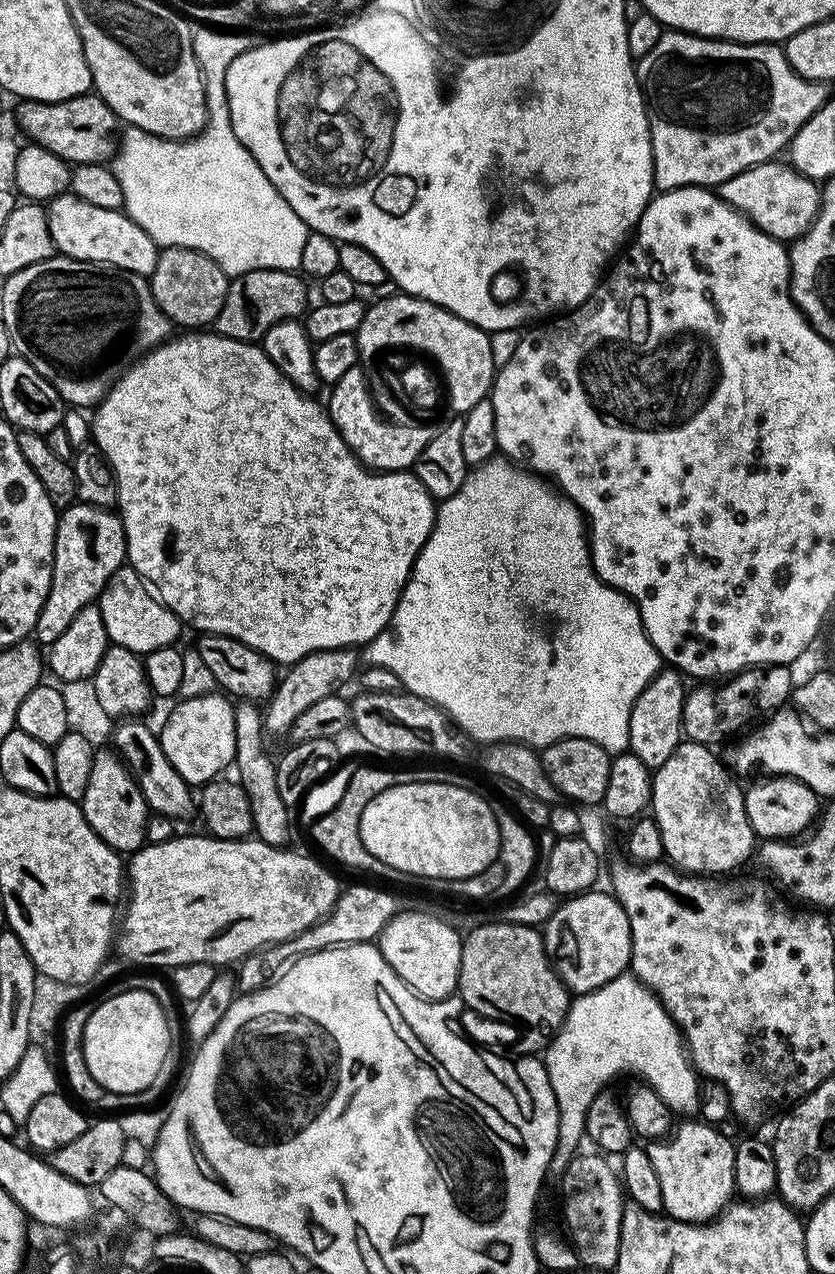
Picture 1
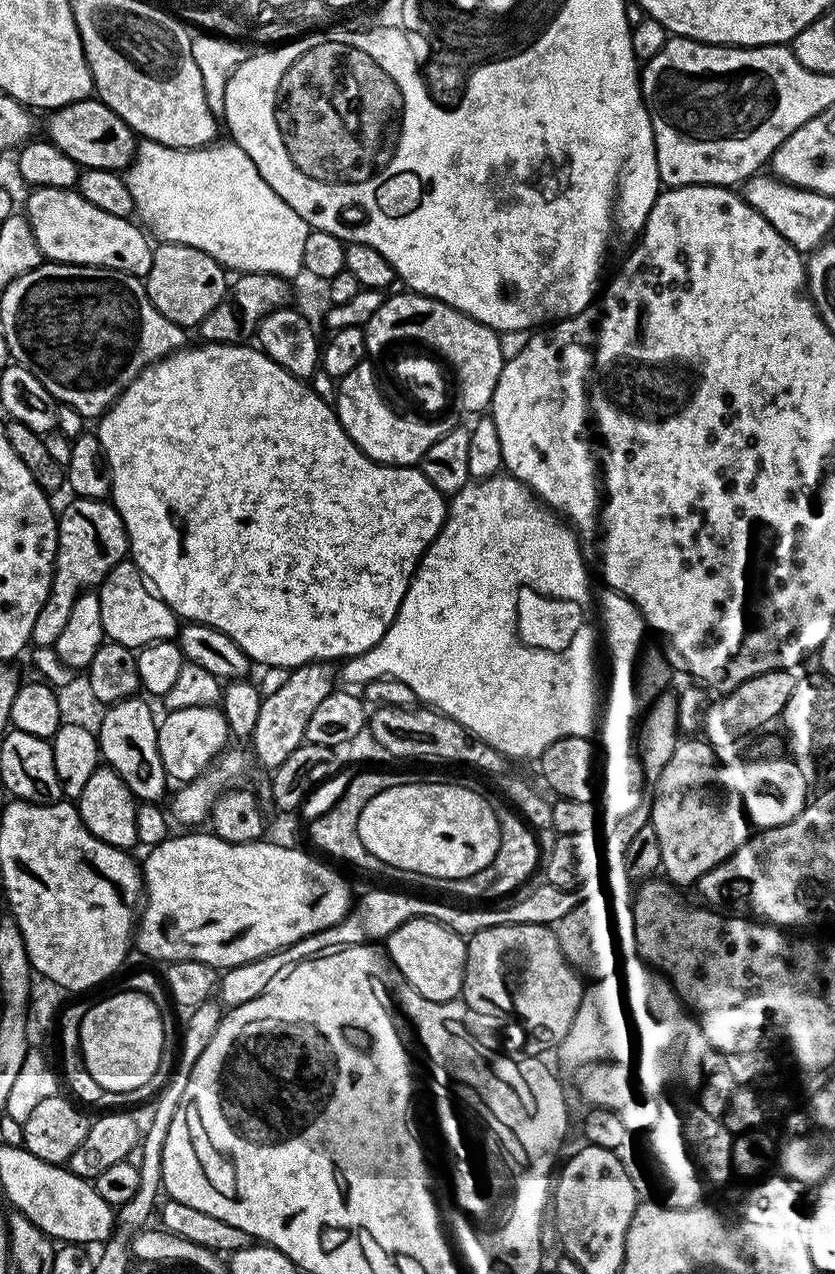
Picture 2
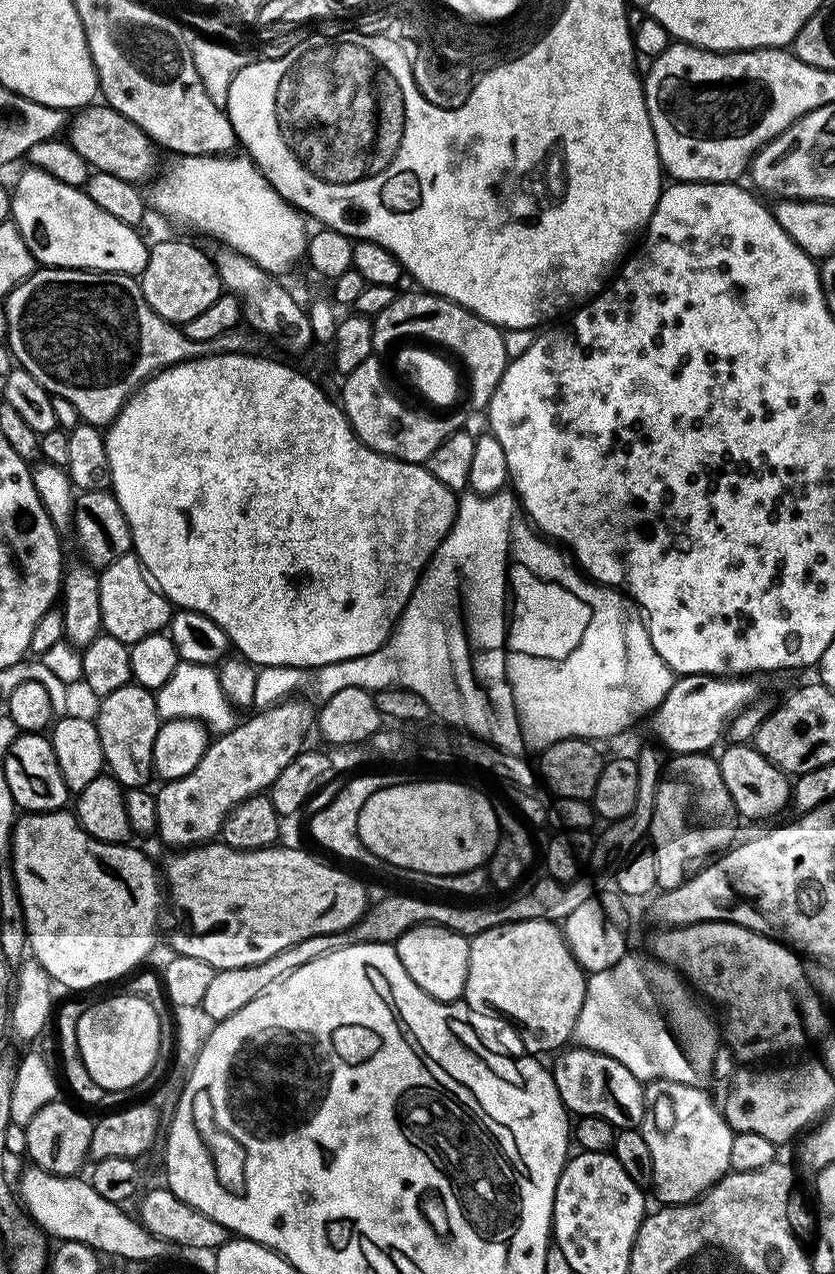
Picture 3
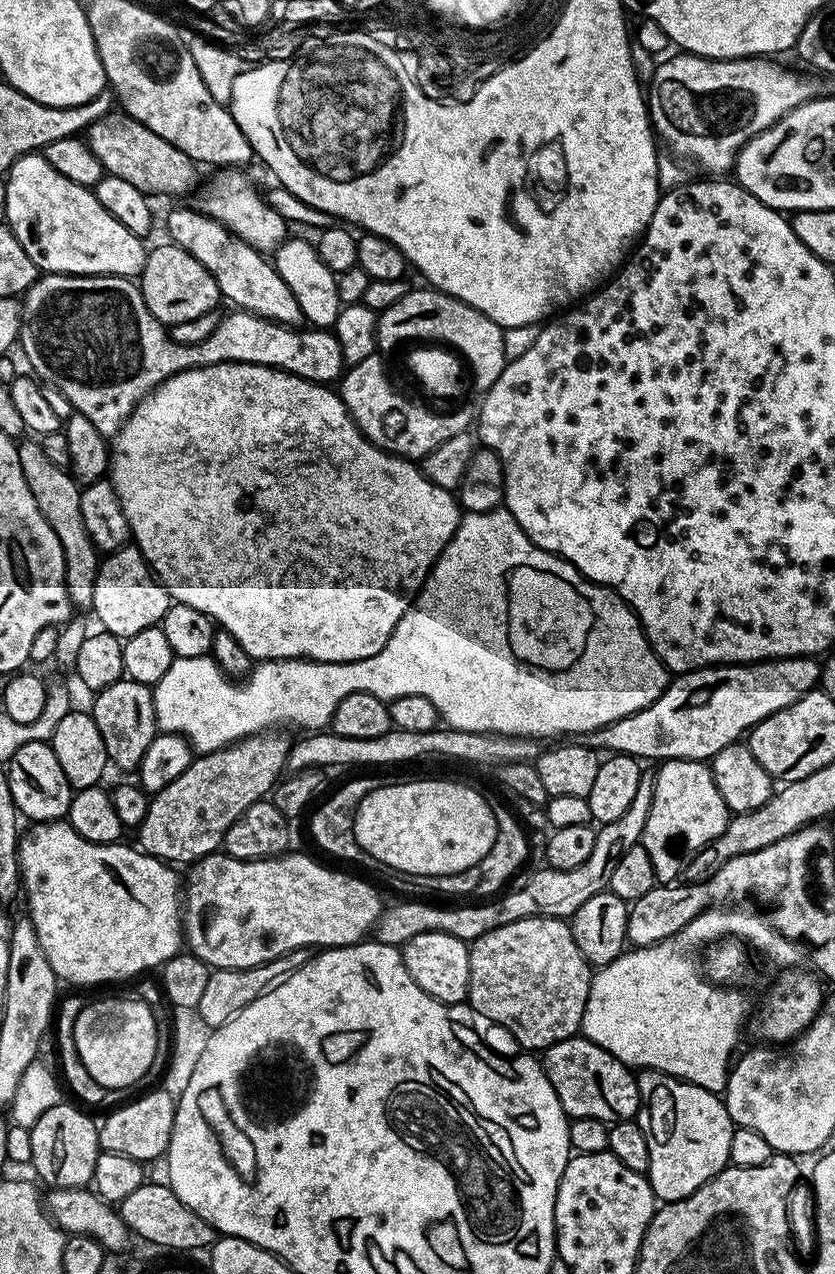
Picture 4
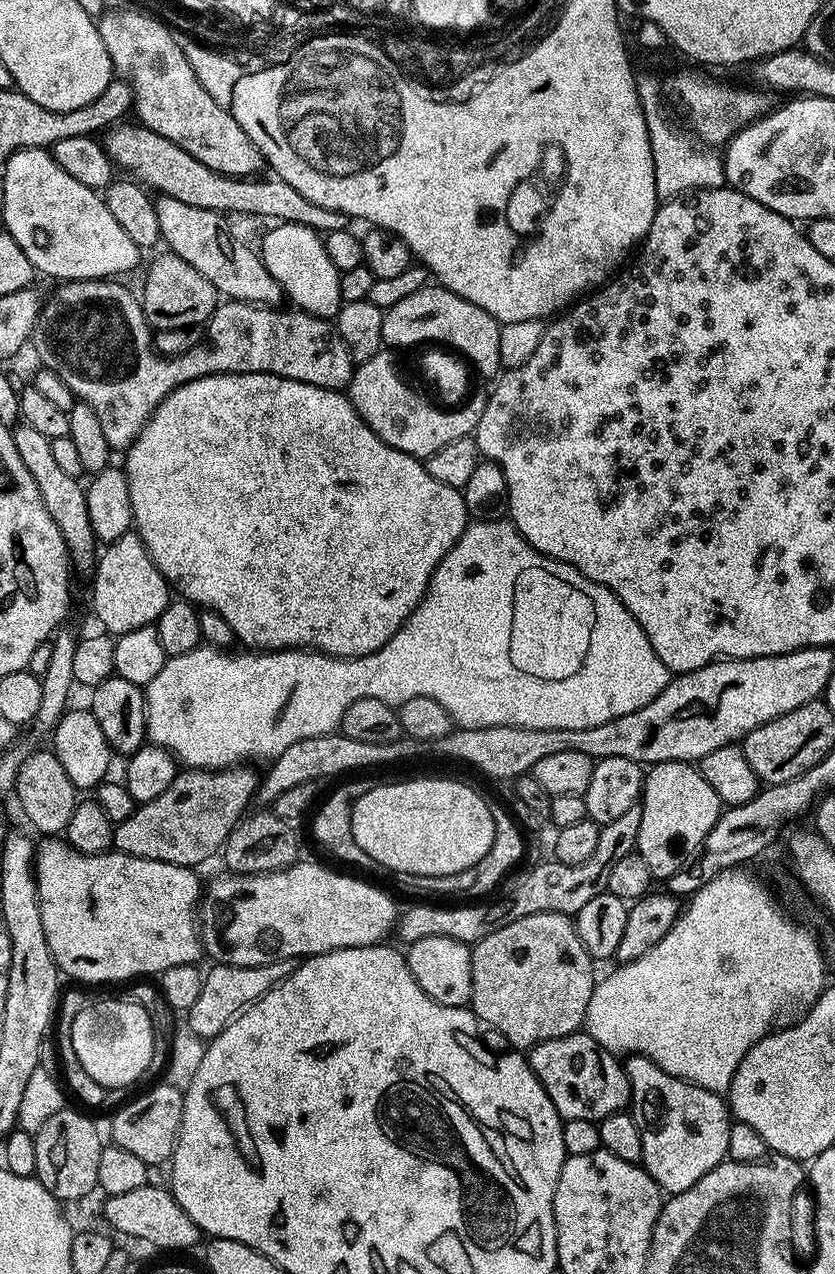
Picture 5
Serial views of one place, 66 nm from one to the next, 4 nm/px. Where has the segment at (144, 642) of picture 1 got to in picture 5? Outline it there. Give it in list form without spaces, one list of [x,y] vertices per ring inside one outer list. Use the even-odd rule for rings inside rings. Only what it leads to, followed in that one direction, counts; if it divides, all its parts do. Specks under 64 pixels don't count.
[[[133,530],[122,534],[122,538],[111,541],[105,548],[108,549],[99,553],[94,565],[96,577],[92,580],[92,608],[104,627],[101,629],[105,633],[121,636],[147,624],[155,625],[170,602],[170,585],[148,557],[139,532]]]

